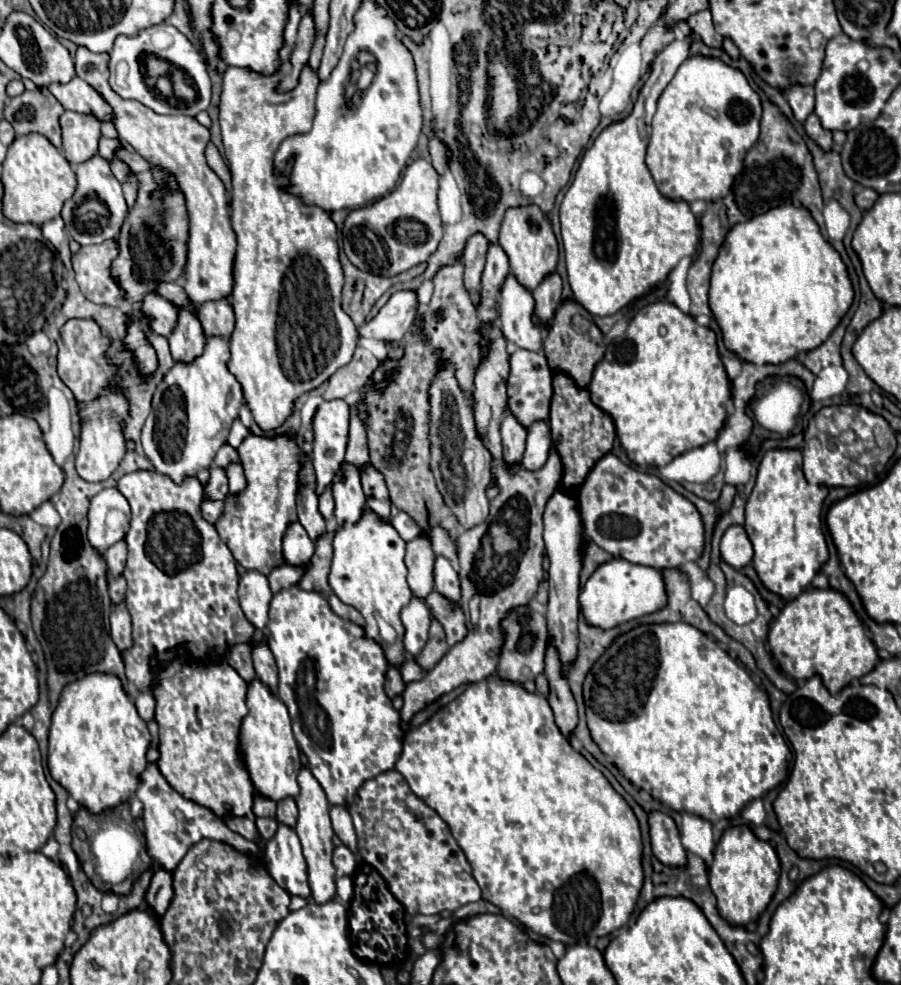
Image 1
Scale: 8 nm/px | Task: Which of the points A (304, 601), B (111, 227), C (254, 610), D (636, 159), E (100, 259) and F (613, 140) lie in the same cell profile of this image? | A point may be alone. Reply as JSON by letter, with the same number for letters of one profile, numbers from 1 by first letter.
{"A":1,"B":2,"C":3,"D":4,"E":5,"F":4}

